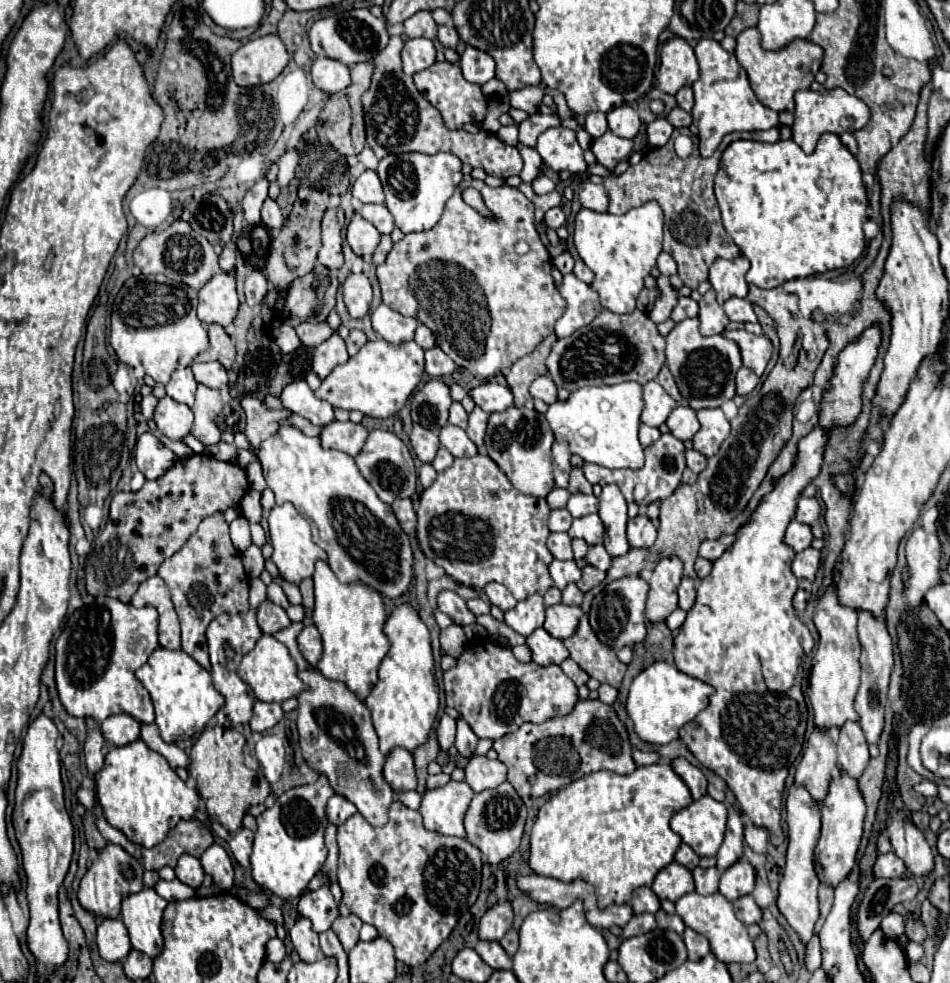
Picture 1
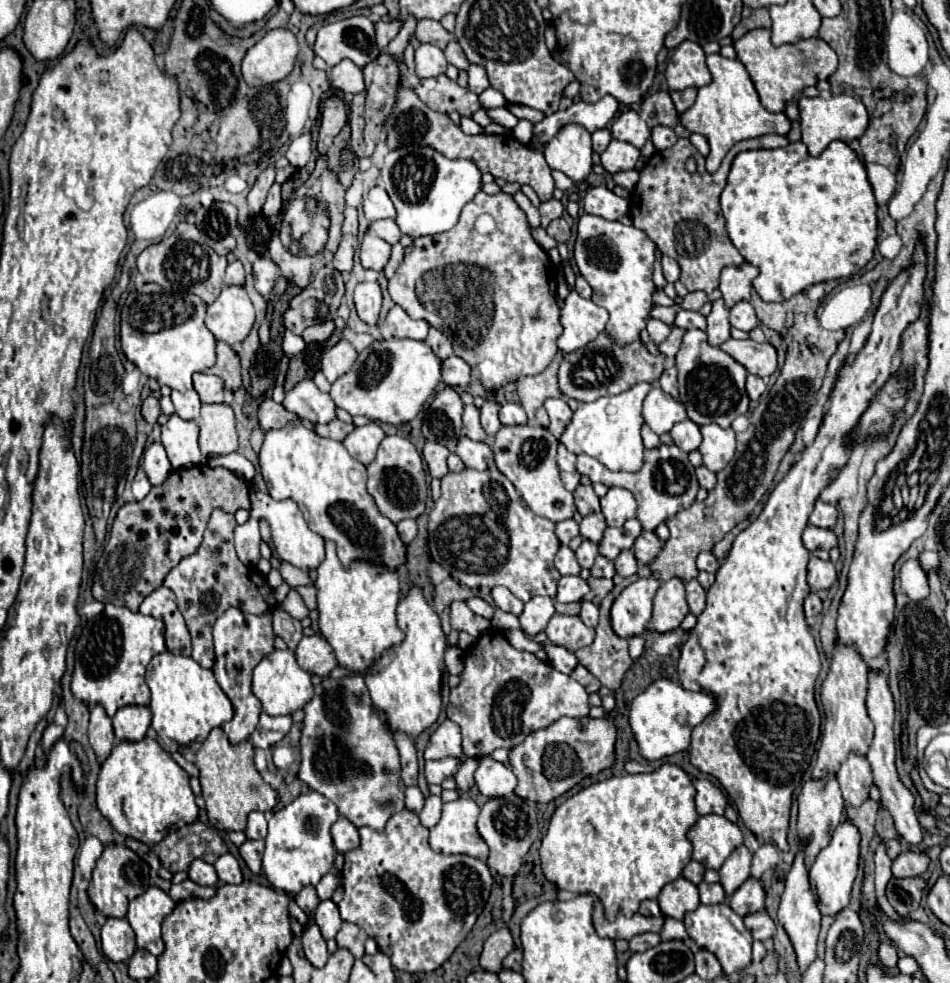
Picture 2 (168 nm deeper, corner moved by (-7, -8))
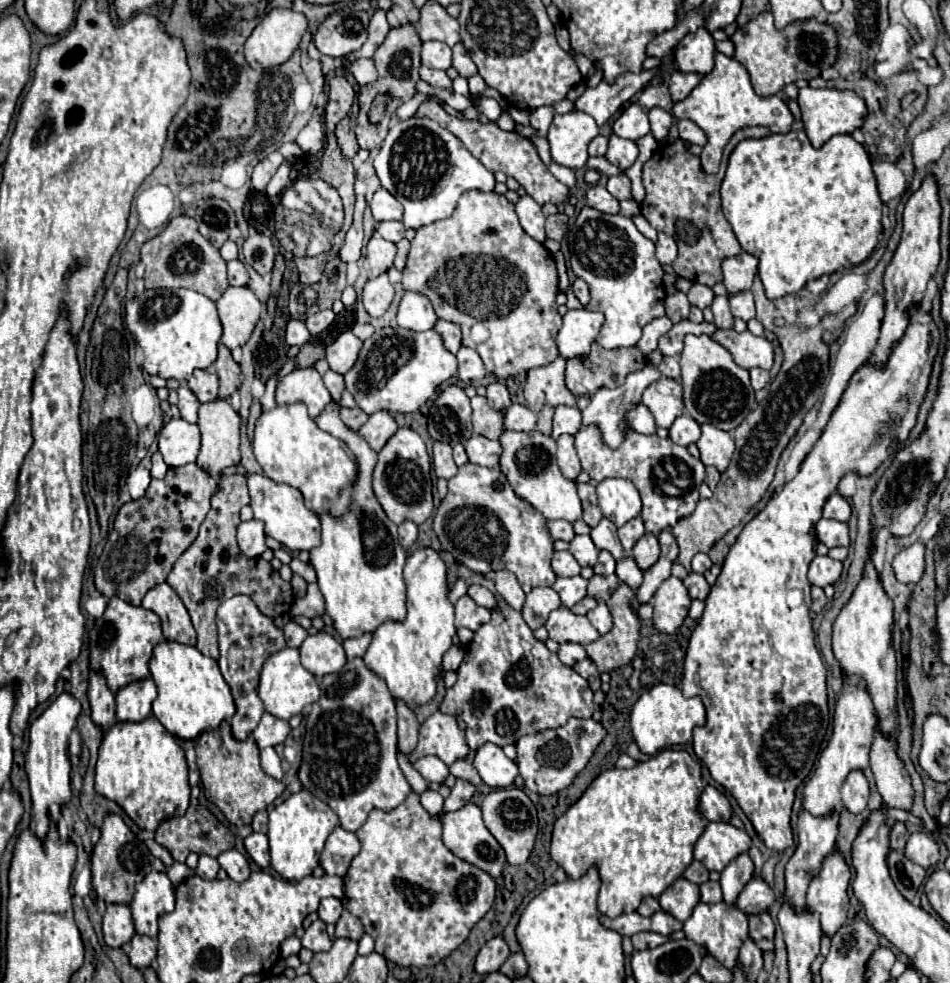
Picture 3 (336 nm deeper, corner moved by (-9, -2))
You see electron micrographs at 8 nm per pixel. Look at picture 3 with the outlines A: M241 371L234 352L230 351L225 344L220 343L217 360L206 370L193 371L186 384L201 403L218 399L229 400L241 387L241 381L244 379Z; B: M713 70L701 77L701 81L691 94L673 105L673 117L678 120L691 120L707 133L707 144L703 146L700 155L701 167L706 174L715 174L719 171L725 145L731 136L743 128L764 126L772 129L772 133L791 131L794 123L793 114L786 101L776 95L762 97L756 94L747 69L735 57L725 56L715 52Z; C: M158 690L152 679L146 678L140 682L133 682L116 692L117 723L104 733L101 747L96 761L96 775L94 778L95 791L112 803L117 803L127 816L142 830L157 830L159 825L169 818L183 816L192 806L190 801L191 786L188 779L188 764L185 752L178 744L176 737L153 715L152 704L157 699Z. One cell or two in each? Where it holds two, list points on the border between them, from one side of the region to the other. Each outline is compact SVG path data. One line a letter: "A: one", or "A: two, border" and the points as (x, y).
A: two, border (206, 370), (218, 378), (218, 398)
B: one
C: two, border (152, 715), (141, 721), (117, 721)

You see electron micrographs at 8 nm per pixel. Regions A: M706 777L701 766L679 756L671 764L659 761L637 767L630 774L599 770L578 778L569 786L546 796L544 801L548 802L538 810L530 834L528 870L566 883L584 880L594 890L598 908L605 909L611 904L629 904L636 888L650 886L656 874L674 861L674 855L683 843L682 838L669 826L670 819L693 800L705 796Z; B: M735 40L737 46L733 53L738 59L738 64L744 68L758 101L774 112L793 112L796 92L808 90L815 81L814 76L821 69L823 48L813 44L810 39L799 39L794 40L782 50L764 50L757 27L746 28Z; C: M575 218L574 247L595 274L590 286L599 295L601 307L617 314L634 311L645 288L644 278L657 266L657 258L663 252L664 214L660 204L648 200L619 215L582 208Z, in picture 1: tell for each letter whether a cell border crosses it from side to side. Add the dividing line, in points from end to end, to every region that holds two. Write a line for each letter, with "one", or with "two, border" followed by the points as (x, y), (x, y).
A: two, border (671, 764), (671, 768), (689, 789), (693, 799)
B: one
C: one

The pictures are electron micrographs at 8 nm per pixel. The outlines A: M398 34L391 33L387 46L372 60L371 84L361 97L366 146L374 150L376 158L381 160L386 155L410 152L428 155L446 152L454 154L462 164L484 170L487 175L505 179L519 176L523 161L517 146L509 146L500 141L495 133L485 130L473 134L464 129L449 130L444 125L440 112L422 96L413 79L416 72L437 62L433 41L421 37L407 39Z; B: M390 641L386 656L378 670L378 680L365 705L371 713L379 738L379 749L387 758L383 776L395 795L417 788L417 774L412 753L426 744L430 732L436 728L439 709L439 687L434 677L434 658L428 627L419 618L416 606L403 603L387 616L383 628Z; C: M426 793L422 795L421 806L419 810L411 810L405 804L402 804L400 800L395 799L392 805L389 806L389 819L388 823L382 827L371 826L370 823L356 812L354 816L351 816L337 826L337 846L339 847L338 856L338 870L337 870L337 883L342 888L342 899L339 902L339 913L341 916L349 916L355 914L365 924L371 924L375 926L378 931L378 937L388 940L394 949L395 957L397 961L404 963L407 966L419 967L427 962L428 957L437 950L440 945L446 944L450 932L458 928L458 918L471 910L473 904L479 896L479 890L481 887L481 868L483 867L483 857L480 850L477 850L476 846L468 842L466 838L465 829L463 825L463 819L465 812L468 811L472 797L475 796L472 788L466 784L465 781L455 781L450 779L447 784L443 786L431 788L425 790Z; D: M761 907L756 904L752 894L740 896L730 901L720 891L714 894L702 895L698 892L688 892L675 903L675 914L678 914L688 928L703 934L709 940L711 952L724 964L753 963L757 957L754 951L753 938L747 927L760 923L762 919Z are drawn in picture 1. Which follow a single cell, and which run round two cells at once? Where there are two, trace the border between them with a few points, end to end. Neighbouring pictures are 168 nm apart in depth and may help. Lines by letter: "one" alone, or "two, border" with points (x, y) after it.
A: two, border (404, 38), (400, 52), (402, 70), (407, 75), (413, 76)
B: two, border (411, 753), (407, 749), (397, 746), (387, 757)
C: two, border (419, 810), (422, 823), (428, 829), (465, 838)
D: two, border (731, 901), (733, 912), (747, 926)

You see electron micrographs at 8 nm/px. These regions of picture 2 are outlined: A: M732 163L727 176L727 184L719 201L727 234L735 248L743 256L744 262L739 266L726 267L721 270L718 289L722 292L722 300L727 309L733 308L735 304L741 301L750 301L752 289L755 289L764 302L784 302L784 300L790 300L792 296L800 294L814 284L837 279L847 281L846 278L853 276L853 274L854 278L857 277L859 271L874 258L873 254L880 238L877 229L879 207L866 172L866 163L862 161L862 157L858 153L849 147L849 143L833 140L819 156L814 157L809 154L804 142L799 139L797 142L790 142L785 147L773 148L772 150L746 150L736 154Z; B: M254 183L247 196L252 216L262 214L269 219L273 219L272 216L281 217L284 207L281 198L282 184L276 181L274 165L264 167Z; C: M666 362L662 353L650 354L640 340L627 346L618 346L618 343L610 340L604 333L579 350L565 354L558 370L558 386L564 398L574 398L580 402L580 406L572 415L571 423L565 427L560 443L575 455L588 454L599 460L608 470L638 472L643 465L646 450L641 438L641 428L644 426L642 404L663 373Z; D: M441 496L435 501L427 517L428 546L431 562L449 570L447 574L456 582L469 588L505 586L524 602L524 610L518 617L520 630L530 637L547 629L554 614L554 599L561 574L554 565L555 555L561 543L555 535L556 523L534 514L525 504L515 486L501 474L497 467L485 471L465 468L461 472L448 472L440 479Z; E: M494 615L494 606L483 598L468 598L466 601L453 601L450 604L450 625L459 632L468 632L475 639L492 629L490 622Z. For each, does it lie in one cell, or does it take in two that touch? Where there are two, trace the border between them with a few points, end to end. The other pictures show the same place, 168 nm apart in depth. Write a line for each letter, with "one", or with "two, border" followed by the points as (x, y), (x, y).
A: two, border (744, 261), (748, 261), (758, 270), (758, 273), (751, 282), (753, 288)
B: two, border (276, 181), (268, 189), (261, 213)
C: two, border (652, 384), (648, 381), (638, 381), (619, 393), (604, 395), (592, 401), (580, 403)
D: two, border (552, 598), (547, 595), (533, 595), (524, 603)
E: two, border (466, 601), (466, 604), (473, 611), (489, 621)

